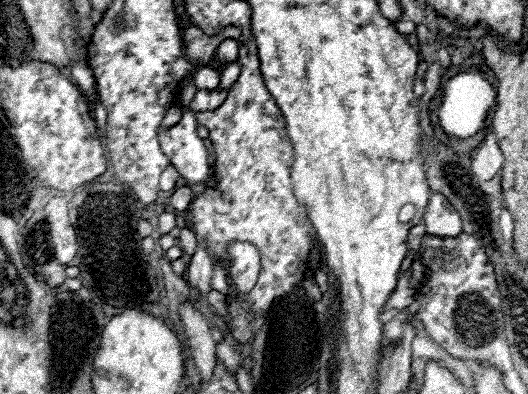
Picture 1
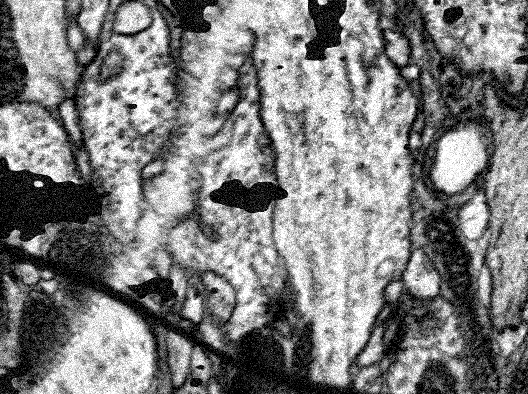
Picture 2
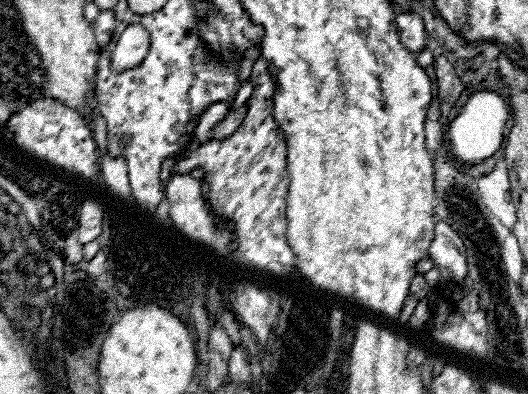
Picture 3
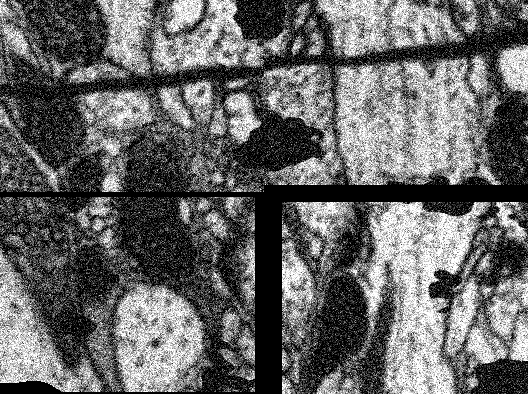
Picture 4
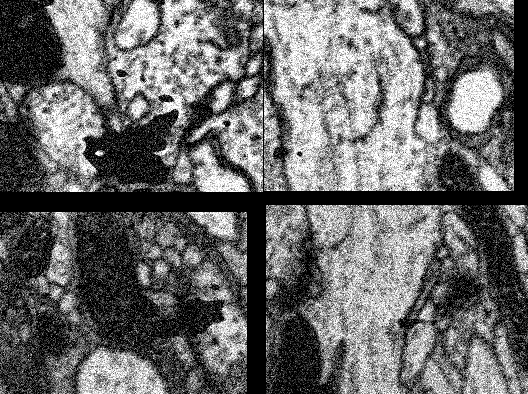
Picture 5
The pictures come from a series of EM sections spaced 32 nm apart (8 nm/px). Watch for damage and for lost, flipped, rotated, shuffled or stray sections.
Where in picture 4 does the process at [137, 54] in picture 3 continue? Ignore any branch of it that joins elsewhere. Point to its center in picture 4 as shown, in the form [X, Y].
[193, 5]

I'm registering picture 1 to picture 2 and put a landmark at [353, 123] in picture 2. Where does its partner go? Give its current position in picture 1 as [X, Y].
[357, 79]

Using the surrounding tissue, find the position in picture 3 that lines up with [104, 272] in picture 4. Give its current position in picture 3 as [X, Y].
[92, 307]

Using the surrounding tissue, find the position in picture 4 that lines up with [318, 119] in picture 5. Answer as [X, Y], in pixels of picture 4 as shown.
[370, 73]

